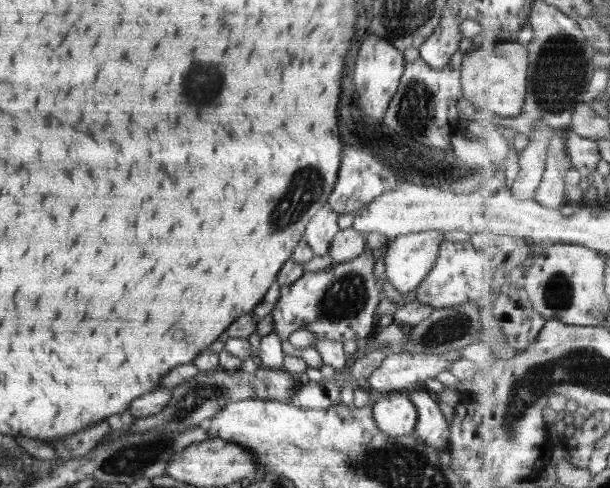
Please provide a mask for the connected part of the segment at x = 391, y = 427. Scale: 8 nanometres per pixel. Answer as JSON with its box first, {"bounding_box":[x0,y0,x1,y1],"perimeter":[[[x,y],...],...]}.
{"bounding_box":[371,392,417,437],"perimeter":[[[405,392],[384,394],[371,409],[378,429],[387,436],[400,437],[415,433],[417,410]]]}

